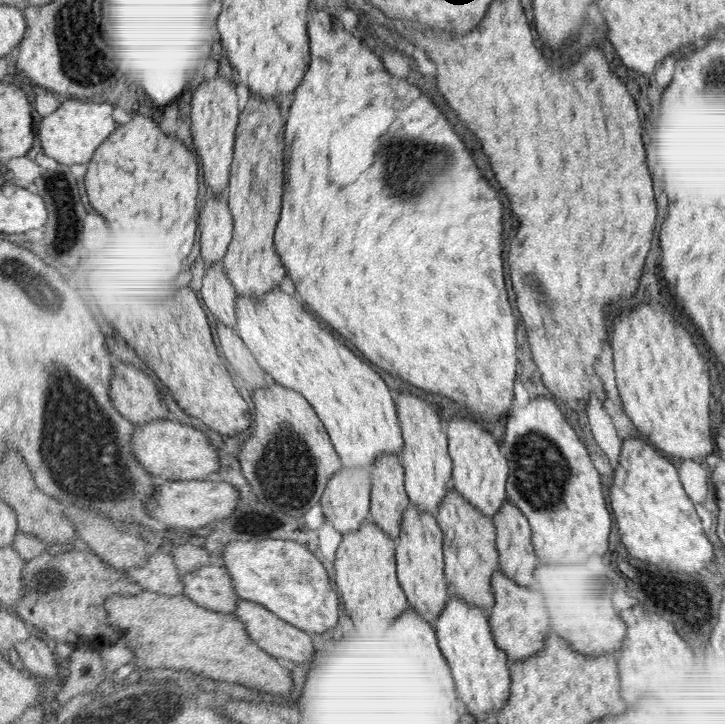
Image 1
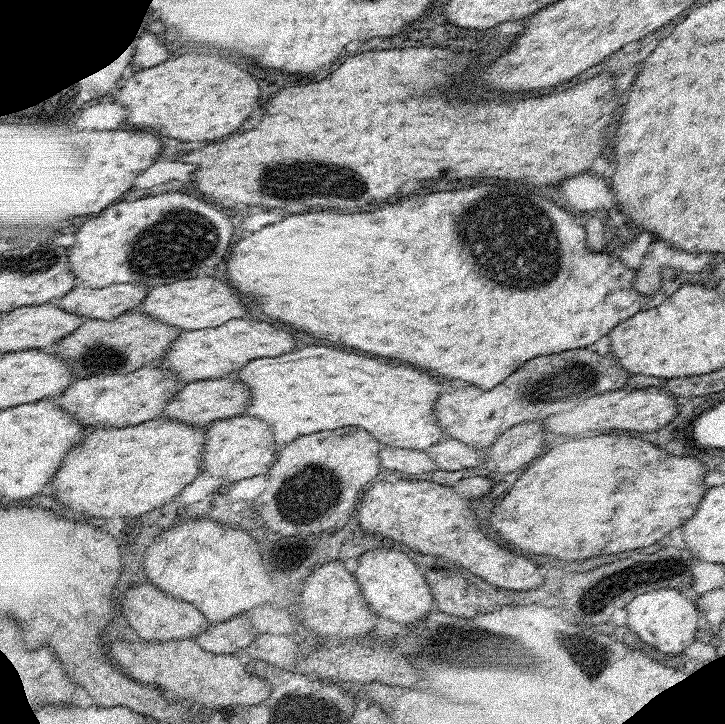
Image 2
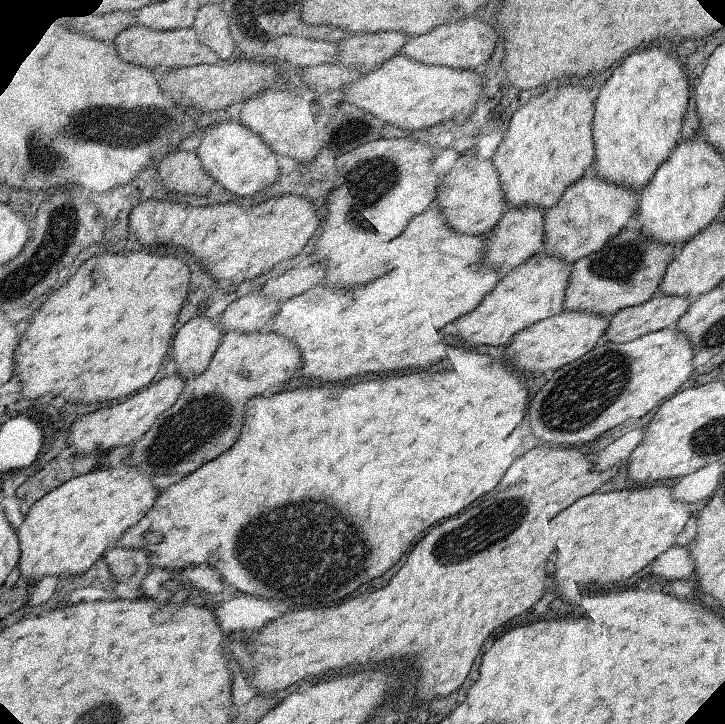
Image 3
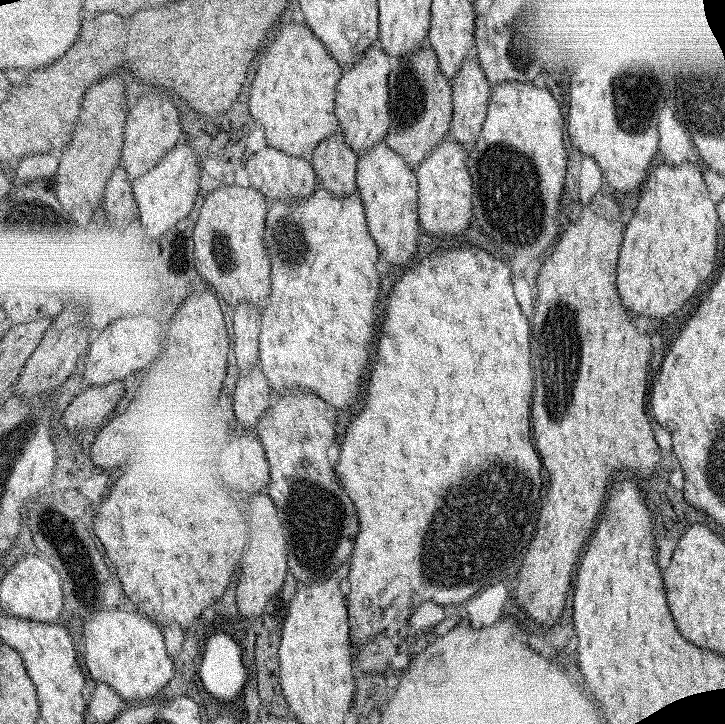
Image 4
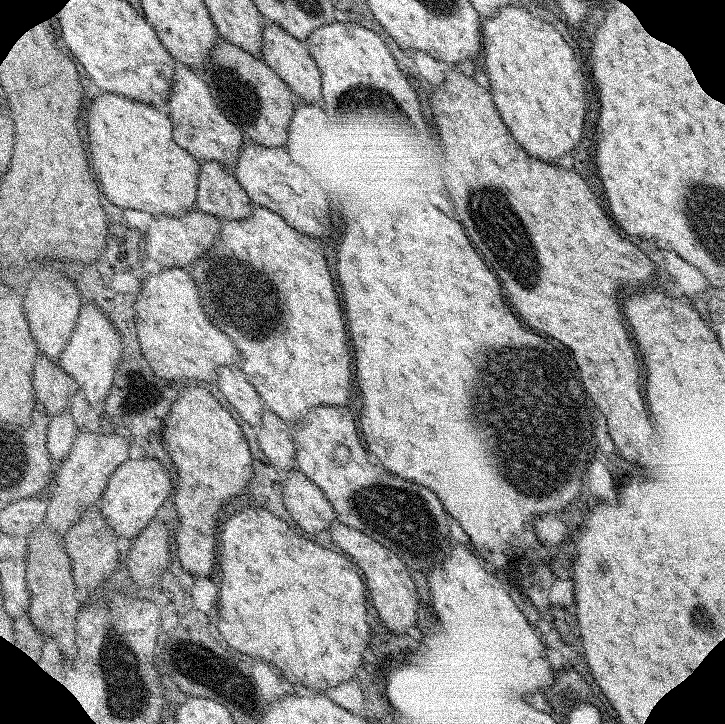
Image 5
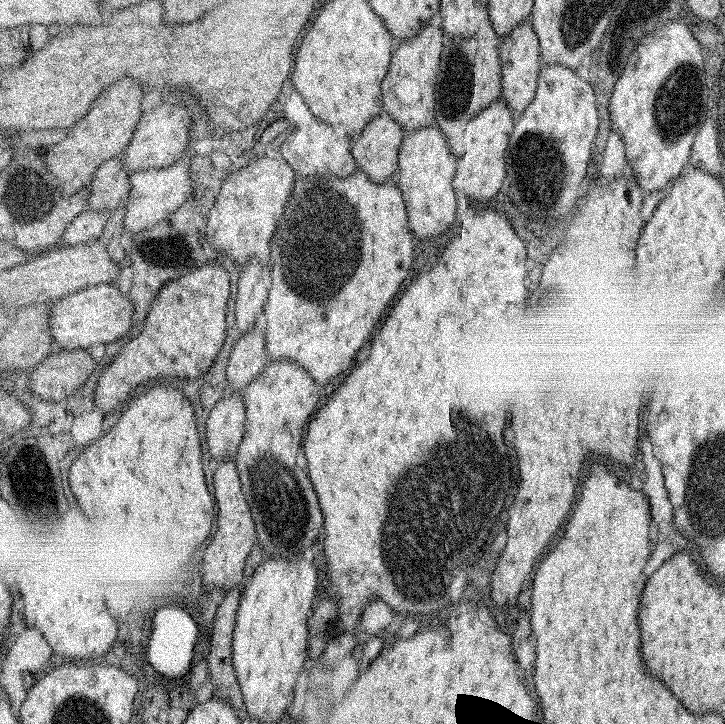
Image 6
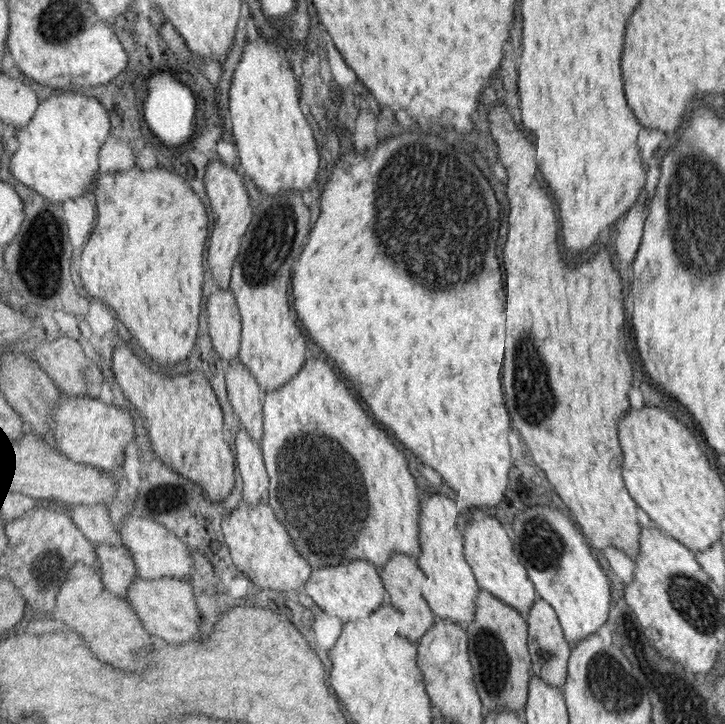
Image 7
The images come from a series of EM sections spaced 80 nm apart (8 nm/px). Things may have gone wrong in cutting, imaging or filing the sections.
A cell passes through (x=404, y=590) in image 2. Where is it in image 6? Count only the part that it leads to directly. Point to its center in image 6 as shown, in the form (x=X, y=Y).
(x=100, y=314)

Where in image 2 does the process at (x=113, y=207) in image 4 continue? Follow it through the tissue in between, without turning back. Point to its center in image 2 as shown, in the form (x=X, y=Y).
(x=231, y=637)

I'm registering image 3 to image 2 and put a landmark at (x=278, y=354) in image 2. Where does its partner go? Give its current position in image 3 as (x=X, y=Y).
(x=450, y=320)

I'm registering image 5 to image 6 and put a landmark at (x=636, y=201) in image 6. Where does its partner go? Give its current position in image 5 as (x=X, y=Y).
(x=460, y=69)

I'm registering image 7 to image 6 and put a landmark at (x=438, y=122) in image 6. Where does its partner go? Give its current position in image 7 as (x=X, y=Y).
(x=465, y=616)

